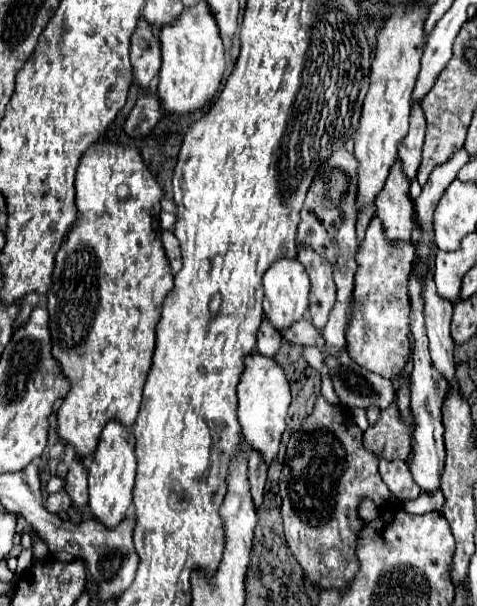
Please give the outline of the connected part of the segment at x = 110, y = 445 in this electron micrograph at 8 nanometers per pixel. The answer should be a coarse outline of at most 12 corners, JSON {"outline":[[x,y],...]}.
{"outline":[[109,421],[89,465],[89,507],[107,527],[127,517],[135,437]]}

